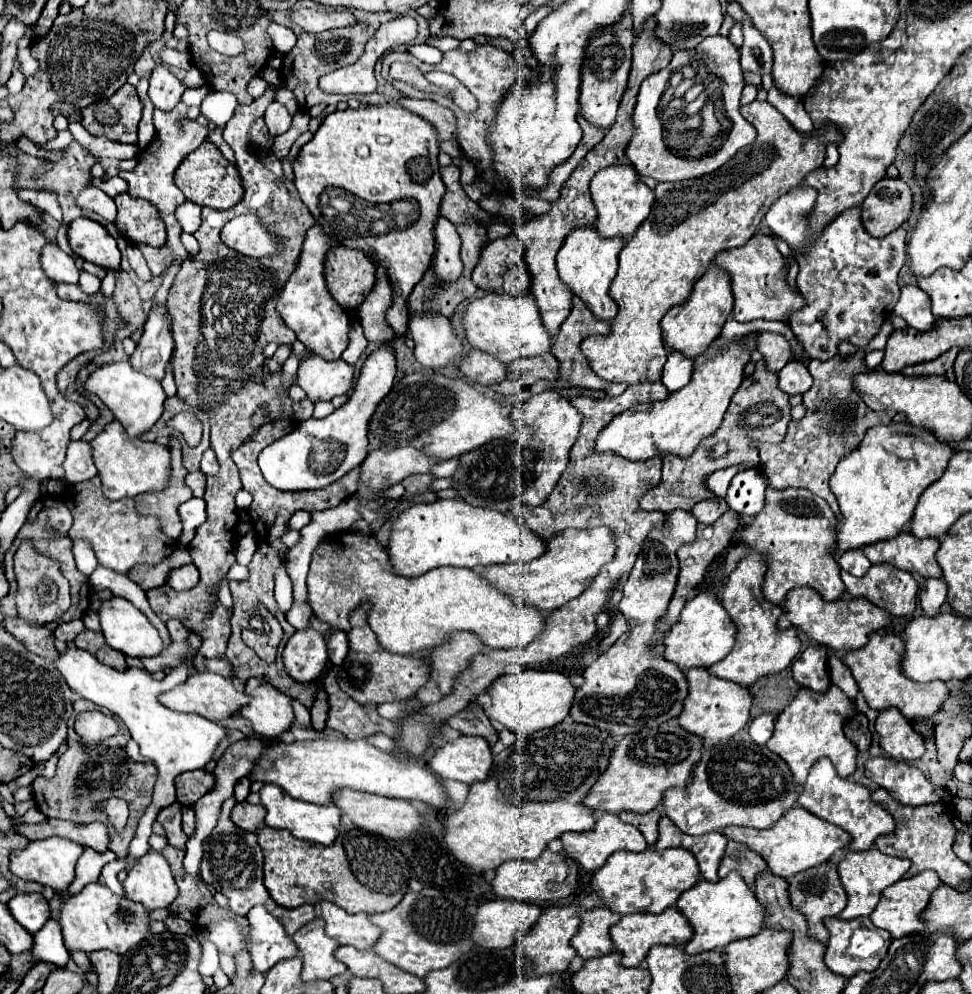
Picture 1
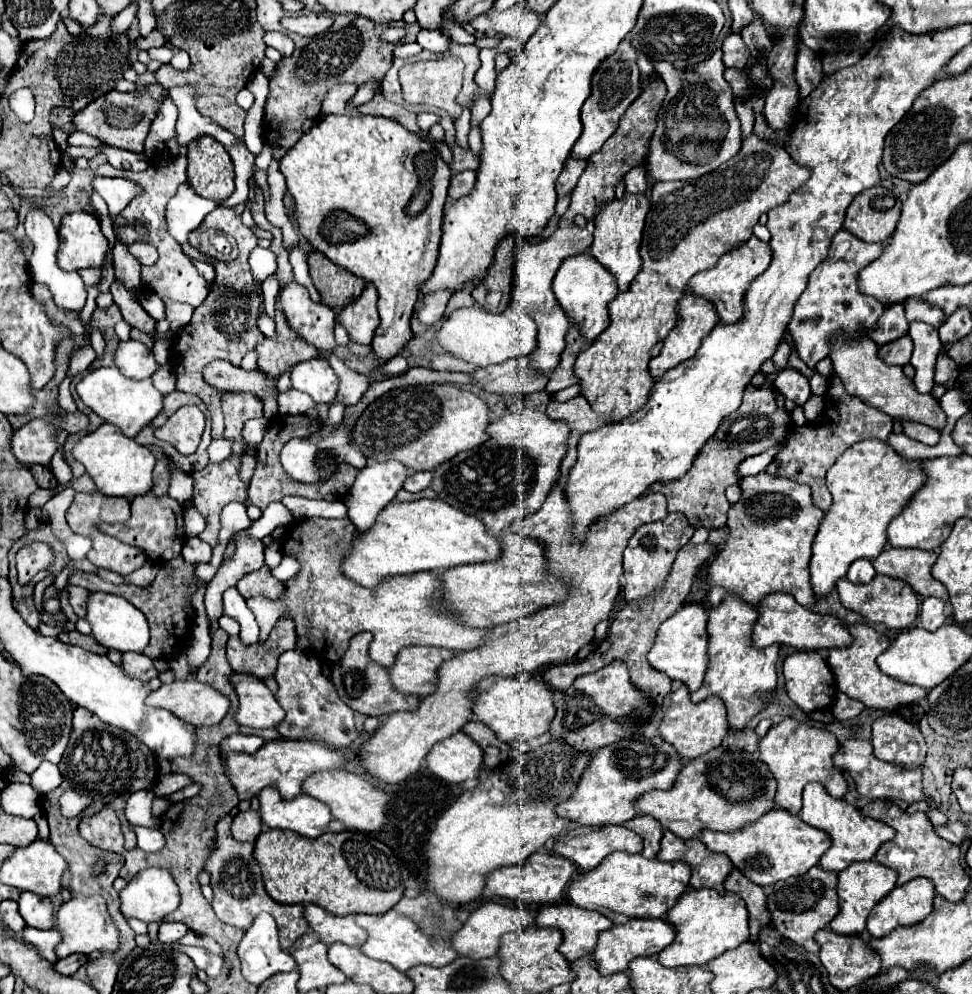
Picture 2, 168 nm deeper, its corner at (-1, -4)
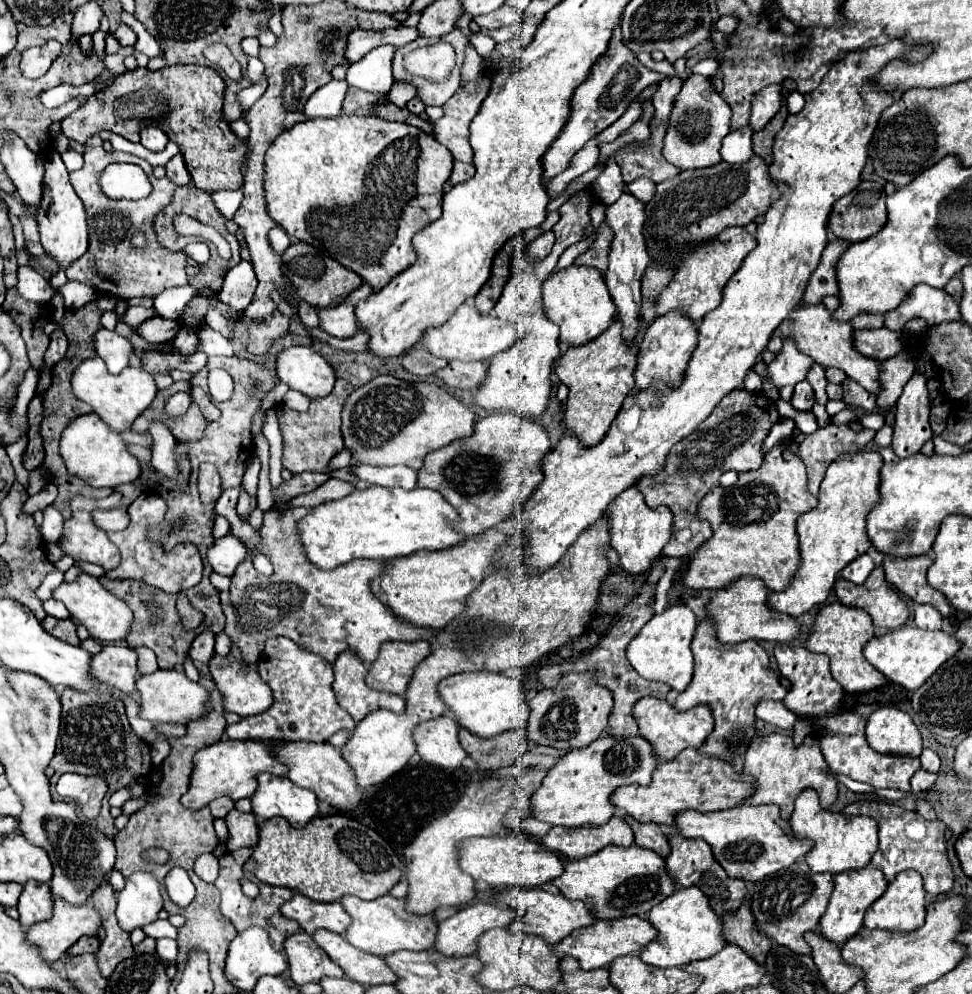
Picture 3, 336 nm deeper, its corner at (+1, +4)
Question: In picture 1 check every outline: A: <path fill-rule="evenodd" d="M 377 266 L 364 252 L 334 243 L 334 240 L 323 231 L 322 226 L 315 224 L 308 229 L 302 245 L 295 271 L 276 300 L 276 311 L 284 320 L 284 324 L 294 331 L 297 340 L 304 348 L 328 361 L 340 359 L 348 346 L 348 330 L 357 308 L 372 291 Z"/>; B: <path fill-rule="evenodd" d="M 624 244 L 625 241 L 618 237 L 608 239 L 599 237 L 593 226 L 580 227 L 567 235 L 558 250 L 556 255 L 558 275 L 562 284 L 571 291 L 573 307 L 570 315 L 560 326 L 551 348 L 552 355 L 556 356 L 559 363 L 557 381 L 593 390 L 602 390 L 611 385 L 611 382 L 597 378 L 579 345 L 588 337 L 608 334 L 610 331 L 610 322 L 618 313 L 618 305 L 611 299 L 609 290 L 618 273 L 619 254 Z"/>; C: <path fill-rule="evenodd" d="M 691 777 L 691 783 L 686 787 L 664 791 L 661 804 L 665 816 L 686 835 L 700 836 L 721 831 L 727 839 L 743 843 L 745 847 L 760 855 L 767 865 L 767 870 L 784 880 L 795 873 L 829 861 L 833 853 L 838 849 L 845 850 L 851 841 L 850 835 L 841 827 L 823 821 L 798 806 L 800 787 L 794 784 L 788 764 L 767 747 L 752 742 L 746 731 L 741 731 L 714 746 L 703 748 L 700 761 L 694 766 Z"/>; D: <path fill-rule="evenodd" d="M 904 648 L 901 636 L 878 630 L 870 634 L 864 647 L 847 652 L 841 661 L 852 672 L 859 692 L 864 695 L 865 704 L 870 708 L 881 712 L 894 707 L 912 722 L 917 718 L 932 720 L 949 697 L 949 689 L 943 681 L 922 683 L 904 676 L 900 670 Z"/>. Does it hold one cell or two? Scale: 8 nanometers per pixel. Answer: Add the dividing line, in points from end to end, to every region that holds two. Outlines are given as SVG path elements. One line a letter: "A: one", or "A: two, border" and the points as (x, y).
A: two, border (334, 243), (327, 251), (323, 260), (325, 287), (341, 306), (352, 313)
B: two, border (573, 296), (575, 295), (595, 316), (609, 322)
C: two, border (796, 804), (773, 824), (765, 828), (729, 825), (721, 831)
D: one

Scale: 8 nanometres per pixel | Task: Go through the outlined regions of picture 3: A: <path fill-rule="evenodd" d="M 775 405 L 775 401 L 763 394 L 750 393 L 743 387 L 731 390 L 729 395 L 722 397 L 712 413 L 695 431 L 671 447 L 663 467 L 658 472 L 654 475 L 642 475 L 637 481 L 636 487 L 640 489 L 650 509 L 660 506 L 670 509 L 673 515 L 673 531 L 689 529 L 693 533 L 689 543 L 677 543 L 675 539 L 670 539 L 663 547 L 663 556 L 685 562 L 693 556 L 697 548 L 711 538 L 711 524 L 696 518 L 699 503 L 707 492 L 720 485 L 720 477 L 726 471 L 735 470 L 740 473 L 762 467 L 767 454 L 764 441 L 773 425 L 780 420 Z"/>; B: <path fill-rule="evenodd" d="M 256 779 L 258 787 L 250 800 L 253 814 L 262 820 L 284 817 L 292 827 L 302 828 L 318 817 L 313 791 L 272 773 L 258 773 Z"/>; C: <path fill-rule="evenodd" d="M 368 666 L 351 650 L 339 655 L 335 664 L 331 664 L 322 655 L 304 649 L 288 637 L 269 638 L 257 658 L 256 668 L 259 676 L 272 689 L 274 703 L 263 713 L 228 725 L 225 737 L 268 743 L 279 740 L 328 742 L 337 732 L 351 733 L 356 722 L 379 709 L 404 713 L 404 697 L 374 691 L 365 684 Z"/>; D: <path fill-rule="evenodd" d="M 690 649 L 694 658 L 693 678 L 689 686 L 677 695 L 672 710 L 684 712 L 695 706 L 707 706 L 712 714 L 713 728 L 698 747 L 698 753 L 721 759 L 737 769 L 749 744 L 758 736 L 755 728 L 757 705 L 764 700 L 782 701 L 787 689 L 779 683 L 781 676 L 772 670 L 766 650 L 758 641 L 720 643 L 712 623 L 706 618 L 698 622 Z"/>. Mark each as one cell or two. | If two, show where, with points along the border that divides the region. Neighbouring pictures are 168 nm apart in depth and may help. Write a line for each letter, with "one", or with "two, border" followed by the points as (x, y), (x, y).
A: one
B: one
C: two, border (334, 664), (332, 667), (333, 679), (331, 687), (335, 700), (355, 722)
D: one

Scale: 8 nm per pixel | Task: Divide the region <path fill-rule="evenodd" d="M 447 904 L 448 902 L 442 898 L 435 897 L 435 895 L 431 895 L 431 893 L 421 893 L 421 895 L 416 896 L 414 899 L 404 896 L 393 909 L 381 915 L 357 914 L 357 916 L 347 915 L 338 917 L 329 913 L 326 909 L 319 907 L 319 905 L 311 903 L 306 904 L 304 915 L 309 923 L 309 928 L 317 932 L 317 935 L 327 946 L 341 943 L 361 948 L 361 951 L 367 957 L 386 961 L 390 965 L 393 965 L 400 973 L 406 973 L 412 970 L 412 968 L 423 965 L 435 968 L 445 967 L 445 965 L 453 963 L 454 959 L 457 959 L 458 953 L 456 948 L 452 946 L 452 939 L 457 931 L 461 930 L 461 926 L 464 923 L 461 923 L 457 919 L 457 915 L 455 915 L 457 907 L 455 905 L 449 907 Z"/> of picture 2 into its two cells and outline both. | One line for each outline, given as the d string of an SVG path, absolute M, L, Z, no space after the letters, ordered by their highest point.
M421 893L421 895L416 896L414 899L404 896L393 909L381 915L357 914L355 916L357 925L368 933L367 942L363 944L361 951L367 957L386 961L393 965L400 973L406 973L412 970L412 968L423 965L439 968L453 963L454 959L457 959L458 953L456 948L452 946L452 939L457 931L461 930L461 926L464 923L461 923L457 919L457 915L455 915L457 907L455 905L449 907L447 904L448 902L442 898L435 897L435 895L431 895L431 893Z
M311 903L306 904L304 915L309 923L309 928L317 932L327 946L341 943L361 948L367 942L367 931L357 925L353 915L338 917L319 905Z

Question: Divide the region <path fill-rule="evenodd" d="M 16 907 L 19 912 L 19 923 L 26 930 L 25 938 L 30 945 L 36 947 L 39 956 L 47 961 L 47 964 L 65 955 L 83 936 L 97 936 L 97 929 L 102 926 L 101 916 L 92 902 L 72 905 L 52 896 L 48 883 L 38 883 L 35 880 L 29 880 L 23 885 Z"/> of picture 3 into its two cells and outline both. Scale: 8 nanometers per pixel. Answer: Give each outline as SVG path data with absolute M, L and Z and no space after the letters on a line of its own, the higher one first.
M29 880L23 885L21 896L18 899L19 923L26 929L51 919L53 915L54 896L48 887L48 883L38 883Z
M55 897L51 919L34 923L31 927L26 928L25 938L30 945L36 947L39 956L47 961L47 964L51 964L65 955L67 950L75 945L77 940L81 939L83 936L97 936L97 929L99 929L100 926L102 926L102 919L98 911L93 907L92 902L72 905L59 897Z

